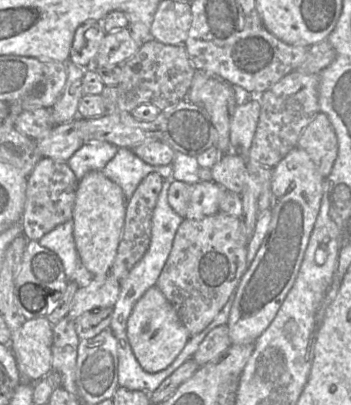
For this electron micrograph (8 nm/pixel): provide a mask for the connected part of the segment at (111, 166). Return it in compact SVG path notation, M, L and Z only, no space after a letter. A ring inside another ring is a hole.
M118 148L116 155L105 165L104 175L119 185L128 200L140 182L151 173L158 173L166 180L172 177L172 164L152 166L135 155L132 149Z

